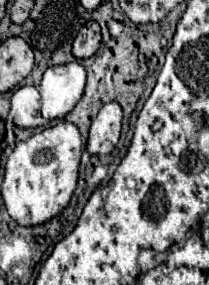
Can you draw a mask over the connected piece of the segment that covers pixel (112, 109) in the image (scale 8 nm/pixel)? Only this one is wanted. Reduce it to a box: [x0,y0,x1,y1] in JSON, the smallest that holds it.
[86,102,122,154]

